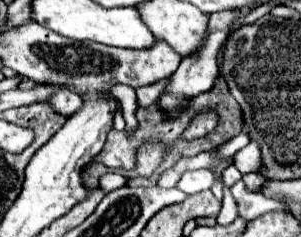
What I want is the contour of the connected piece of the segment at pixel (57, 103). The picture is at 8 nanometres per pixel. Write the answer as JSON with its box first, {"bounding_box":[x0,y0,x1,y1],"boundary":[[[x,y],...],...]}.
{"bounding_box":[49,89,83,115],"boundary":[[[63,89],[63,91],[53,93],[49,97],[49,103],[53,103],[53,109],[57,109],[57,113],[71,115],[71,111],[77,111],[77,107],[83,105],[83,97],[69,89]]]}

